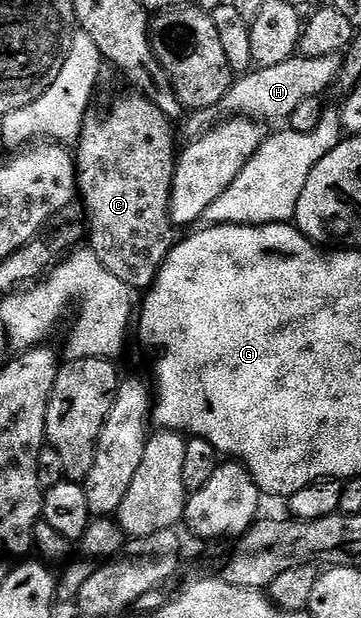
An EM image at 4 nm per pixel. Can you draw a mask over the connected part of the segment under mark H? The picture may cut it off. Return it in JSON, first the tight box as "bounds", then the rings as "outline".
{"bounds":[218,53,342,123],"outline":[[[335,53],[334,55],[326,55],[322,59],[306,59],[305,57],[301,57],[299,55],[295,57],[291,57],[290,59],[286,59],[286,63],[278,63],[278,67],[266,67],[265,69],[253,68],[251,71],[237,76],[231,87],[226,91],[226,95],[220,101],[218,106],[219,112],[224,112],[224,115],[235,115],[238,117],[250,117],[255,119],[260,123],[269,123],[268,121],[280,121],[283,119],[291,119],[294,115],[294,111],[298,111],[298,107],[301,103],[304,102],[305,99],[314,99],[315,97],[323,98],[325,96],[324,92],[327,94],[329,90],[331,90],[333,83],[338,79],[338,75],[340,74],[340,67],[342,64],[341,54]]]}

